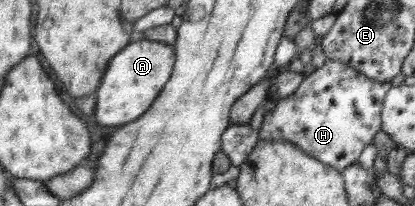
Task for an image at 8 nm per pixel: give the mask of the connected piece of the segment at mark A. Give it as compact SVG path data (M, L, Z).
M139 37L137 42L125 46L117 58L109 63L109 72L104 74L105 82L101 82L101 90L97 90L97 122L103 126L117 126L137 120L149 105L161 93L167 80L170 79L176 54L169 43Z

